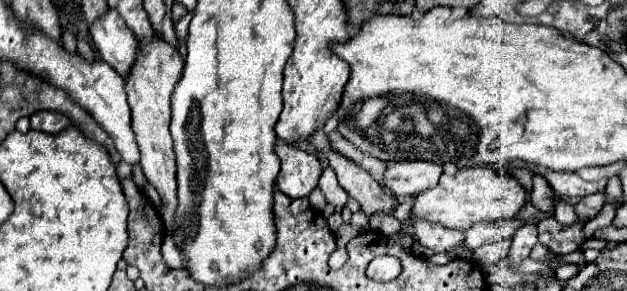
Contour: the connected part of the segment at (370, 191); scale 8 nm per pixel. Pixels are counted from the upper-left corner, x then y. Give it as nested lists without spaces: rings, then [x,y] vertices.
[[[318,130],[312,138],[314,138],[314,148],[324,152],[324,156],[328,158],[330,168],[336,172],[340,186],[348,192],[352,200],[360,204],[360,210],[366,216],[382,216],[382,214],[392,214],[396,210],[398,200],[392,198],[388,192],[384,192],[384,188],[372,176],[368,176],[368,172],[364,172],[358,164],[332,152],[328,148],[328,140],[322,130]]]

